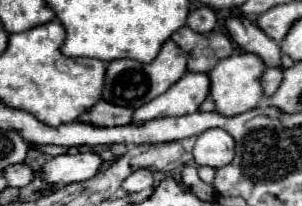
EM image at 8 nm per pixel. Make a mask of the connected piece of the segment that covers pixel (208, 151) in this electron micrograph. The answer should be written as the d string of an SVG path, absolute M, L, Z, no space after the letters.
M222 128L202 132L194 144L194 160L198 166L222 168L234 158L234 140Z

